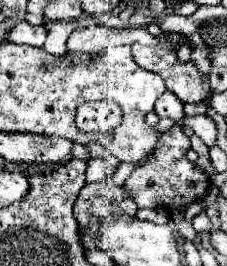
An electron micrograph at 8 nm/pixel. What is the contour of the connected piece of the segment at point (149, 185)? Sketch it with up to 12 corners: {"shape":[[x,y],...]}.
{"shape":[[176,124],[126,190],[138,208],[182,208],[206,196]]}

